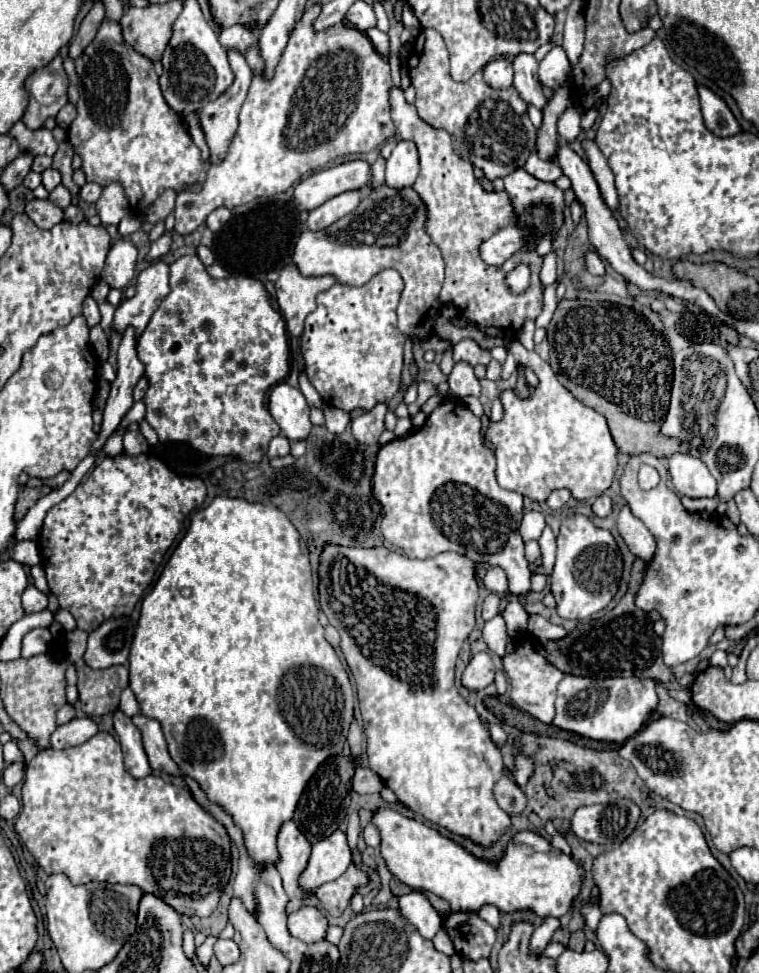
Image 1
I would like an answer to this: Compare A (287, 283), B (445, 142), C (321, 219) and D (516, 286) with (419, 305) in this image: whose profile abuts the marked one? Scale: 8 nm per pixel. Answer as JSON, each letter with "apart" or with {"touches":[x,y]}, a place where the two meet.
{"A":{"touches":[312,276]},"B":{"touches":[432,241]},"C":{"touches":[337,219]},"D":"apart"}

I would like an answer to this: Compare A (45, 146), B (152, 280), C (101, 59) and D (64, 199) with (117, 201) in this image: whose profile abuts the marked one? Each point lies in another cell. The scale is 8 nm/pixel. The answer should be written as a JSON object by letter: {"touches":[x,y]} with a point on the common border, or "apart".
{"A":"apart","B":"apart","C":{"touches":[123,192]},"D":"apart"}

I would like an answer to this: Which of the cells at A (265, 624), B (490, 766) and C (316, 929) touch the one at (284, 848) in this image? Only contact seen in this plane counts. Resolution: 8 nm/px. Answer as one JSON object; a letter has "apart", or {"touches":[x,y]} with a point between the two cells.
{"A":{"touches":[276,840]},"B":"apart","C":{"touches":[298,910]}}

